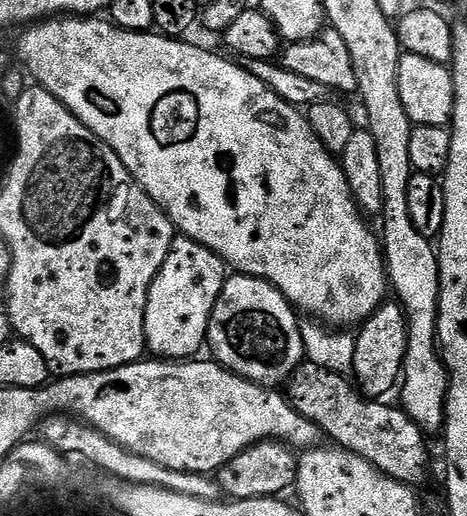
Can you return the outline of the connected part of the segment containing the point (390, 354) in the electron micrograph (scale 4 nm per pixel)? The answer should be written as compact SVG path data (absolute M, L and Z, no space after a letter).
M385 301L380 304L370 318L365 319L356 335L352 371L355 386L360 395L370 400L383 400L397 390L402 379L404 358L408 348L408 319L404 308L396 301Z

